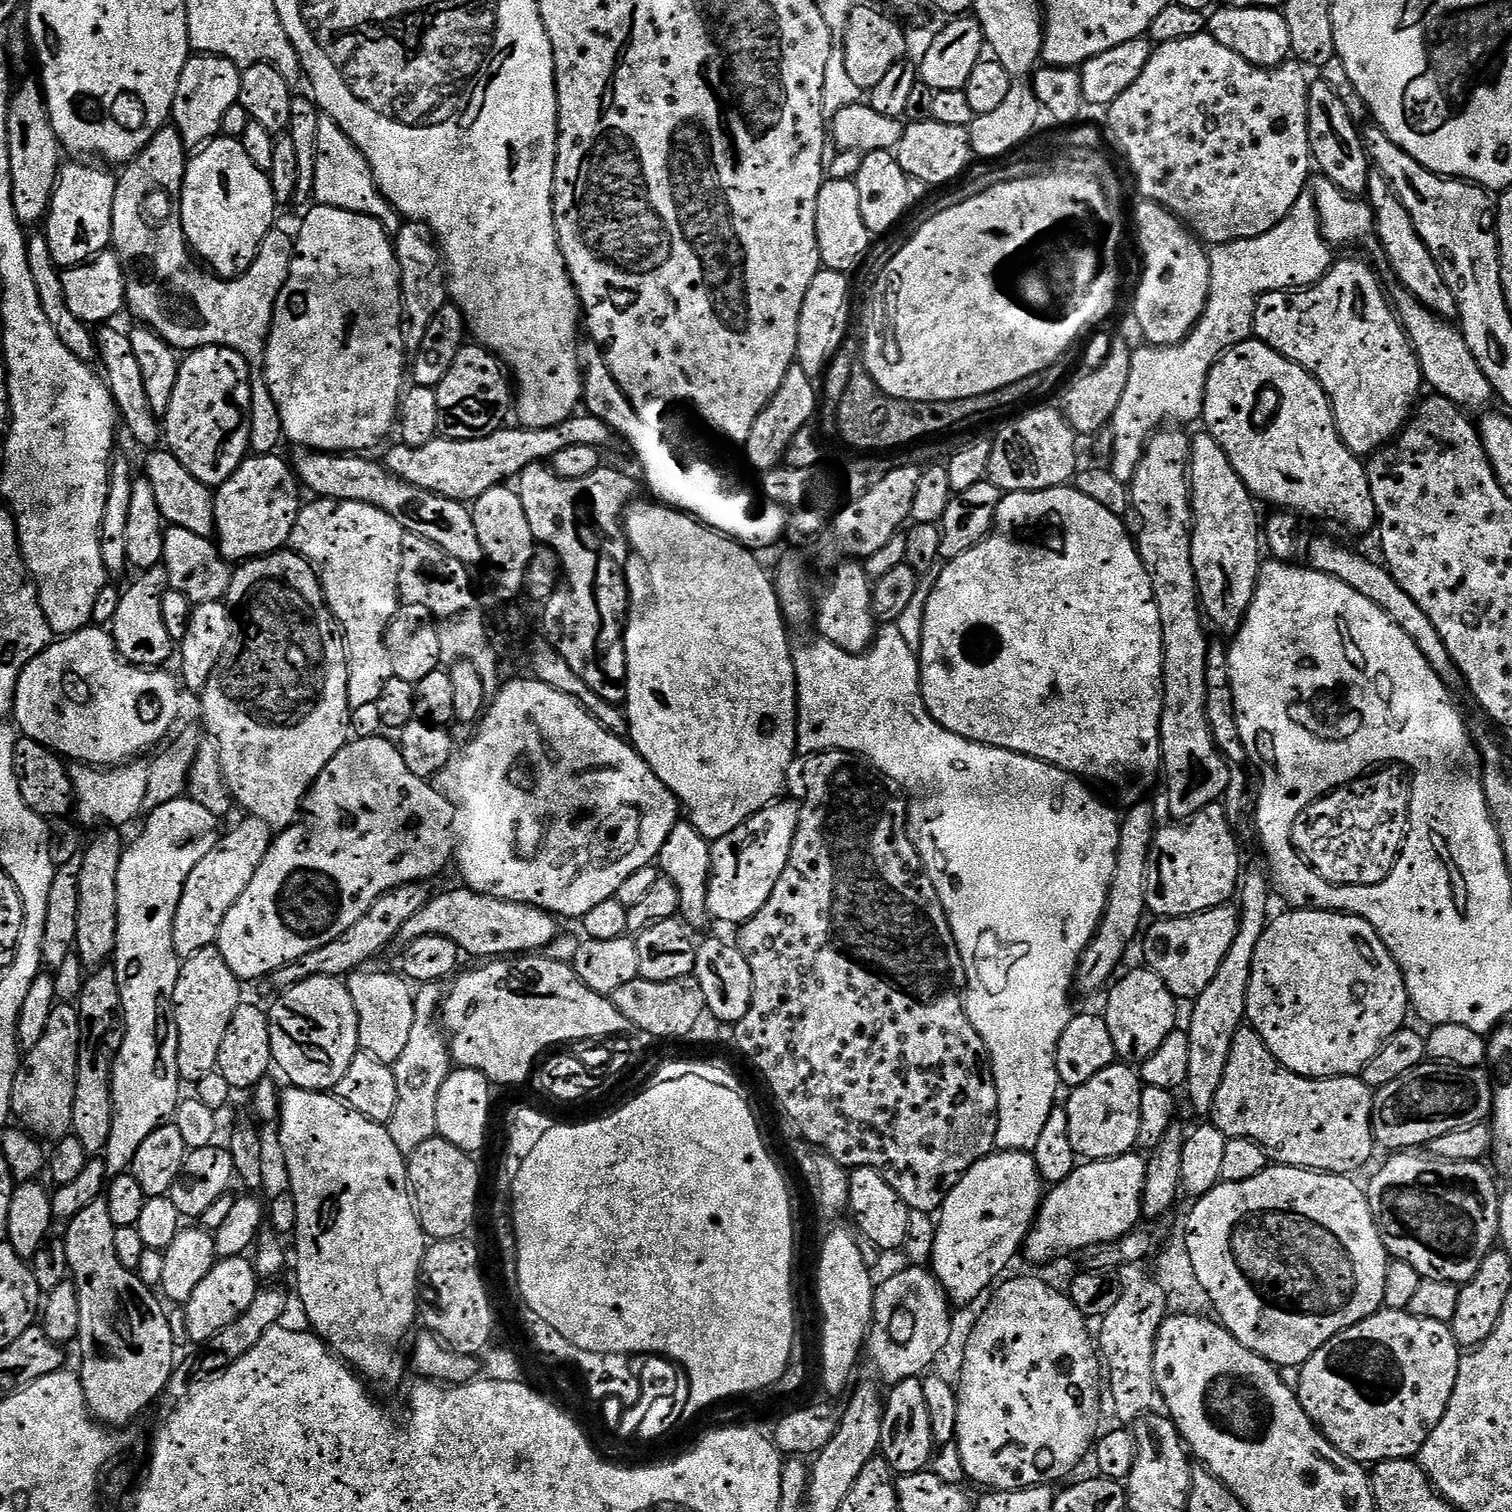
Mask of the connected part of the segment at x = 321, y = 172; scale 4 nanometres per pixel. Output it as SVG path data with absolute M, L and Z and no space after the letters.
M329 123L326 130L318 134L318 158L314 166L312 196L316 204L345 208L351 212L373 216L390 234L395 234L402 223L400 213L380 192L362 150L334 123Z

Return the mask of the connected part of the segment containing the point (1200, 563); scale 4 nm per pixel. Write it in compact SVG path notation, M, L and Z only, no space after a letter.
M1201 432L1191 439L1191 462L1189 464L1189 483L1192 489L1193 530L1191 558L1194 562L1196 584L1199 586L1201 607L1205 615L1220 628L1230 634L1237 633L1247 616L1256 594L1260 577L1260 548L1262 552L1262 518L1256 510L1255 497L1249 491L1233 464L1226 457L1214 437Z

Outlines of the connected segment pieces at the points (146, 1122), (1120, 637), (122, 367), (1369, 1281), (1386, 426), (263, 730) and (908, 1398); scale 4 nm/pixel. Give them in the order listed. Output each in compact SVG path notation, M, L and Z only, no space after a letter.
M187 798L166 802L162 806L151 809L147 816L148 821L144 824L144 833L133 844L131 841L125 847L124 857L118 866L118 934L116 935L114 967L118 974L118 986L122 994L124 1041L120 1047L120 1053L116 1055L114 1070L112 1071L112 1105L114 1106L114 1114L112 1115L110 1138L102 1153L102 1159L108 1165L109 1173L112 1174L124 1174L131 1169L134 1154L138 1154L138 1146L142 1146L142 1142L146 1142L146 1138L150 1138L150 1134L154 1134L154 1130L158 1130L160 1124L171 1121L175 1117L176 1105L182 1099L182 1093L180 1093L182 1081L180 1071L178 1070L178 1042L180 1041L180 1035L178 1034L178 1026L174 1019L174 1009L172 1006L174 986L178 982L178 974L180 973L180 965L182 963L180 956L174 950L174 914L178 910L178 902L182 898L182 890L186 886L186 878L190 878L190 870L194 870L194 866L198 866L198 862L202 862L202 858L206 858L206 854L210 854L210 850L214 850L214 846L219 842L222 835L221 821L218 817L210 814L210 810L206 810L206 806L198 806L198 802Z
M1065 486L1062 488L1051 488L1050 490L1038 490L1037 492L1009 492L1001 495L999 514L997 519L999 523L1004 524L1040 524L1043 520L1048 520L1053 516L1056 520L1064 523L1064 552L1055 552L1052 548L1031 548L1028 544L1019 544L1016 540L1011 540L1008 536L989 535L969 550L951 557L952 561L948 565L945 563L939 569L940 577L936 580L936 589L928 596L928 609L924 612L924 652L922 648L922 679L924 681L924 700L928 703L928 709L932 712L932 717L943 726L946 730L950 730L954 734L958 734L967 740L973 740L979 744L989 744L992 748L1001 748L1002 750L1010 750L1017 752L1023 756L1030 758L1038 758L1045 760L1048 764L1058 766L1062 770L1071 772L1074 776L1087 778L1092 780L1109 780L1110 783L1116 784L1116 788L1120 791L1120 796L1125 800L1125 805L1131 806L1137 802L1143 801L1144 796L1156 784L1156 779L1162 776L1162 751L1160 749L1160 734L1164 723L1162 716L1164 714L1164 623L1162 622L1162 614L1160 607L1156 601L1154 594L1153 575L1148 571L1148 567L1144 565L1144 559L1140 556L1140 550L1137 541L1128 533L1128 528L1124 525L1125 521L1121 517L1110 514L1110 510L1106 510L1106 506L1101 506L1099 502L1094 502L1094 498L1086 498L1086 494L1082 494L1074 486Z
M116 326L101 327L94 336L99 359L104 359L104 364L108 367L108 376L106 375L108 389L116 403L123 427L124 424L128 427L129 434L144 447L144 450L155 449L162 440L161 417L154 414L150 398L146 398L146 386L142 382L142 370L138 367L138 358L134 355L131 335L120 328L112 327Z
M1270 1166L1258 1178L1250 1178L1246 1182L1234 1182L1217 1184L1214 1190L1210 1190L1205 1196L1199 1197L1188 1216L1188 1229L1183 1233L1186 1245L1189 1246L1191 1261L1194 1262L1195 1273L1202 1282L1212 1299L1211 1307L1218 1317L1219 1323L1228 1329L1230 1335L1246 1350L1258 1354L1263 1360L1269 1360L1281 1370L1299 1369L1300 1365L1310 1359L1316 1351L1330 1338L1334 1338L1342 1330L1362 1322L1367 1316L1373 1316L1381 1311L1386 1290L1386 1270L1390 1263L1390 1257L1384 1240L1376 1225L1374 1214L1368 1205L1368 1197L1365 1189L1355 1184L1355 1179L1347 1176L1334 1176L1330 1172L1311 1172L1301 1168L1285 1168L1283 1166Z
M1337 259L1328 273L1310 288L1267 292L1256 304L1255 339L1302 366L1323 387L1332 403L1336 425L1344 445L1354 455L1367 458L1404 431L1425 387L1416 349L1397 316L1389 293L1384 292L1376 272L1364 260Z
M281 550L271 556L260 556L256 560L241 563L233 571L232 585L226 597L232 606L240 604L238 608L238 635L229 644L227 652L216 665L208 685L202 690L204 696L204 720L214 739L220 744L223 754L223 766L228 778L228 785L232 788L232 798L237 805L245 809L247 815L256 816L266 822L274 830L283 830L296 823L302 812L304 798L312 789L313 782L322 774L326 762L338 754L338 750L350 739L350 709L348 706L348 642L344 639L344 629L340 627L336 616L328 608L324 597L324 587L320 585L320 578L315 568L302 556L291 550Z
M923 1379L903 1380L891 1385L884 1401L884 1421L879 1455L883 1456L897 1476L905 1476L925 1471L932 1463L936 1447L934 1434L930 1430L930 1410L926 1407Z

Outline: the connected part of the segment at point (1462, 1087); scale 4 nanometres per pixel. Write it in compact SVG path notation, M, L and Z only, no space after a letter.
M1425 1062L1420 1067L1386 1082L1372 1097L1372 1135L1382 1149L1420 1150L1434 1138L1483 1124L1492 1114L1494 1081L1487 1067L1466 1068L1453 1064Z

